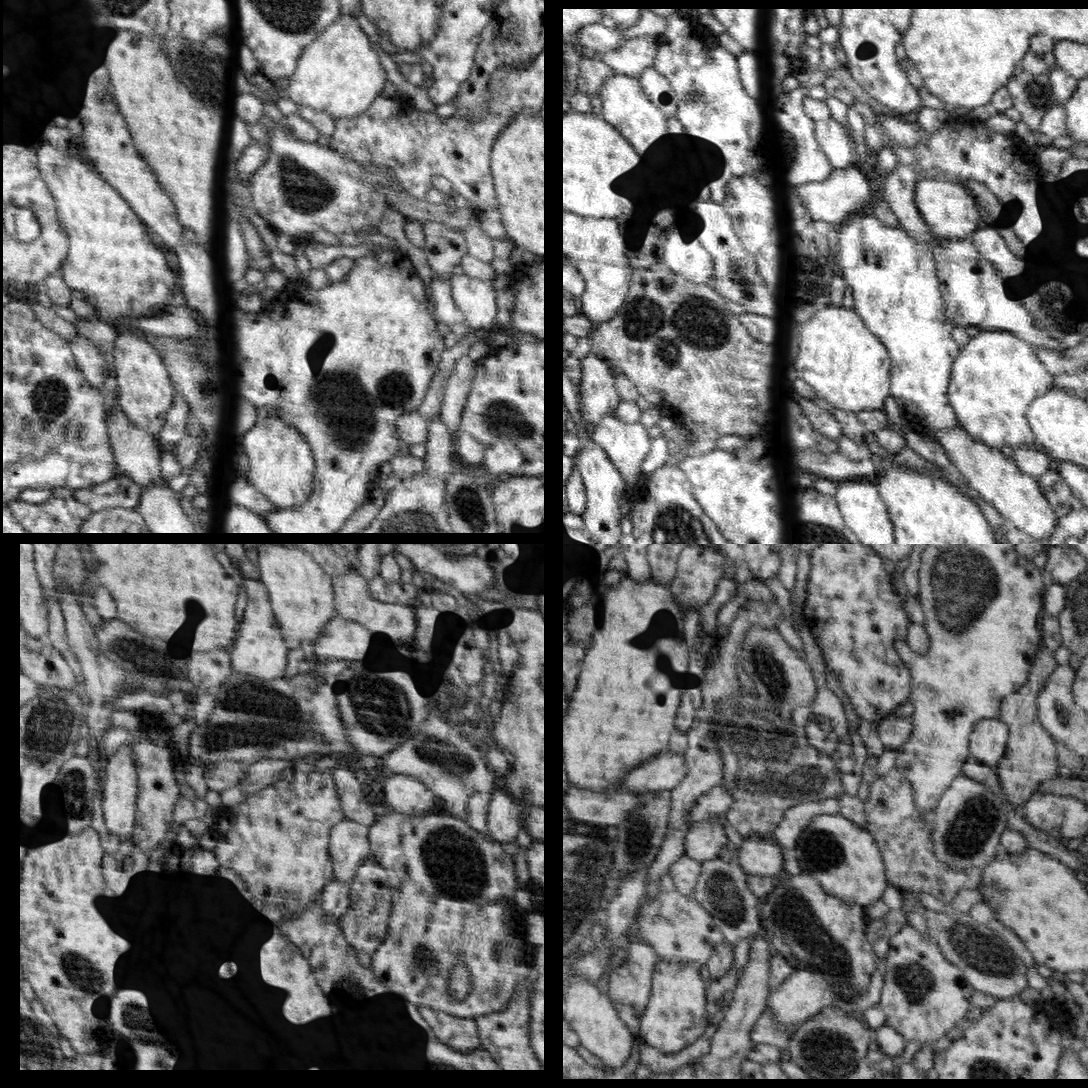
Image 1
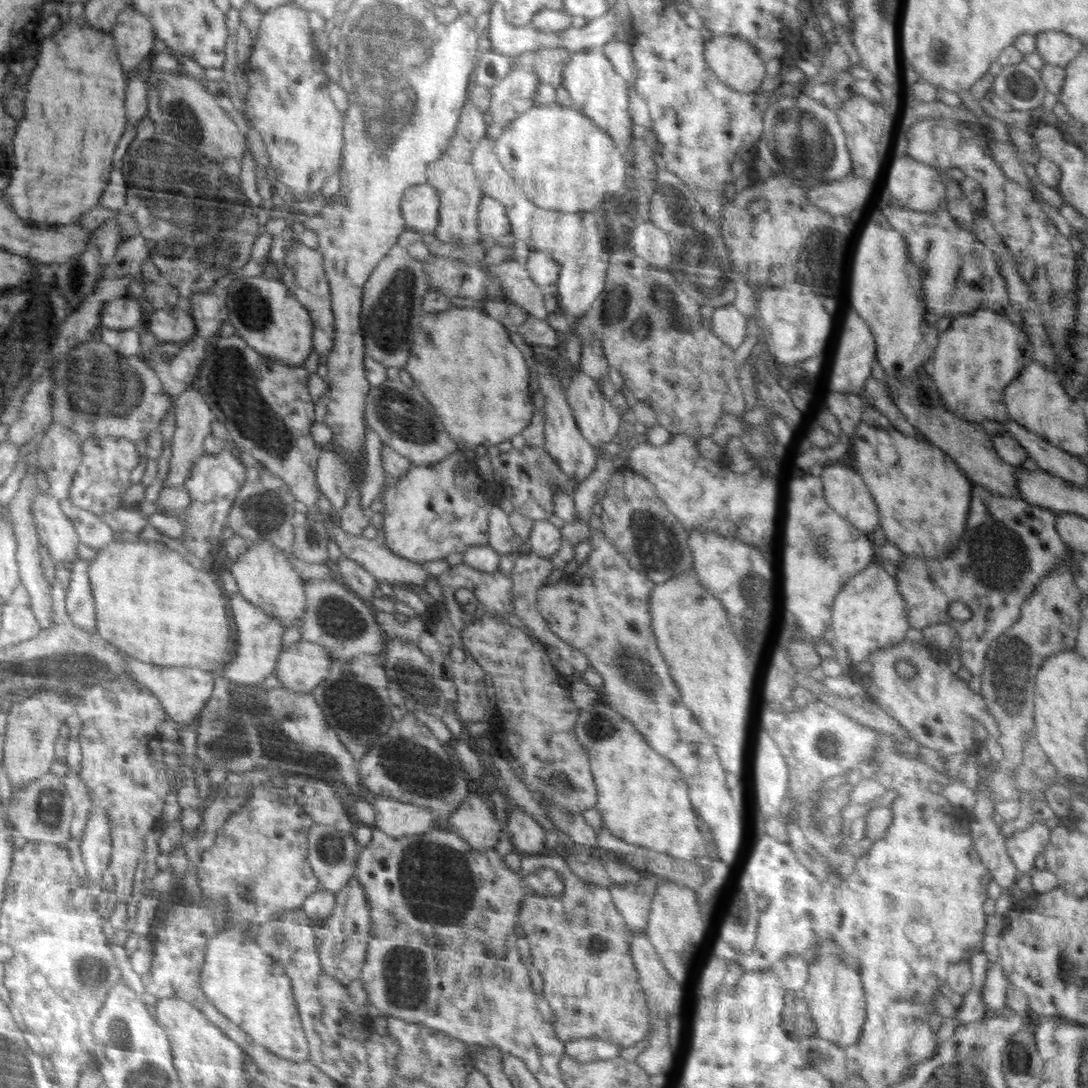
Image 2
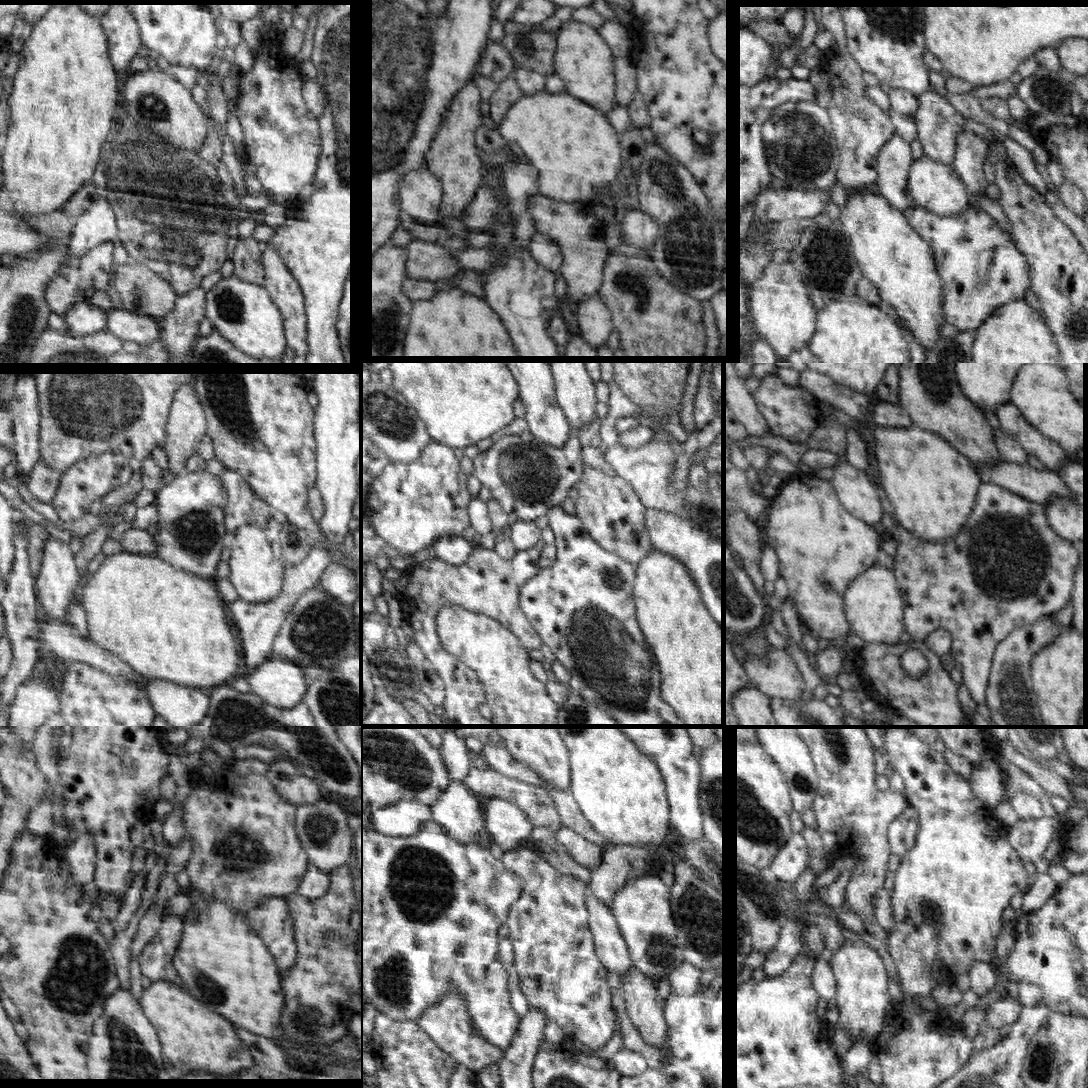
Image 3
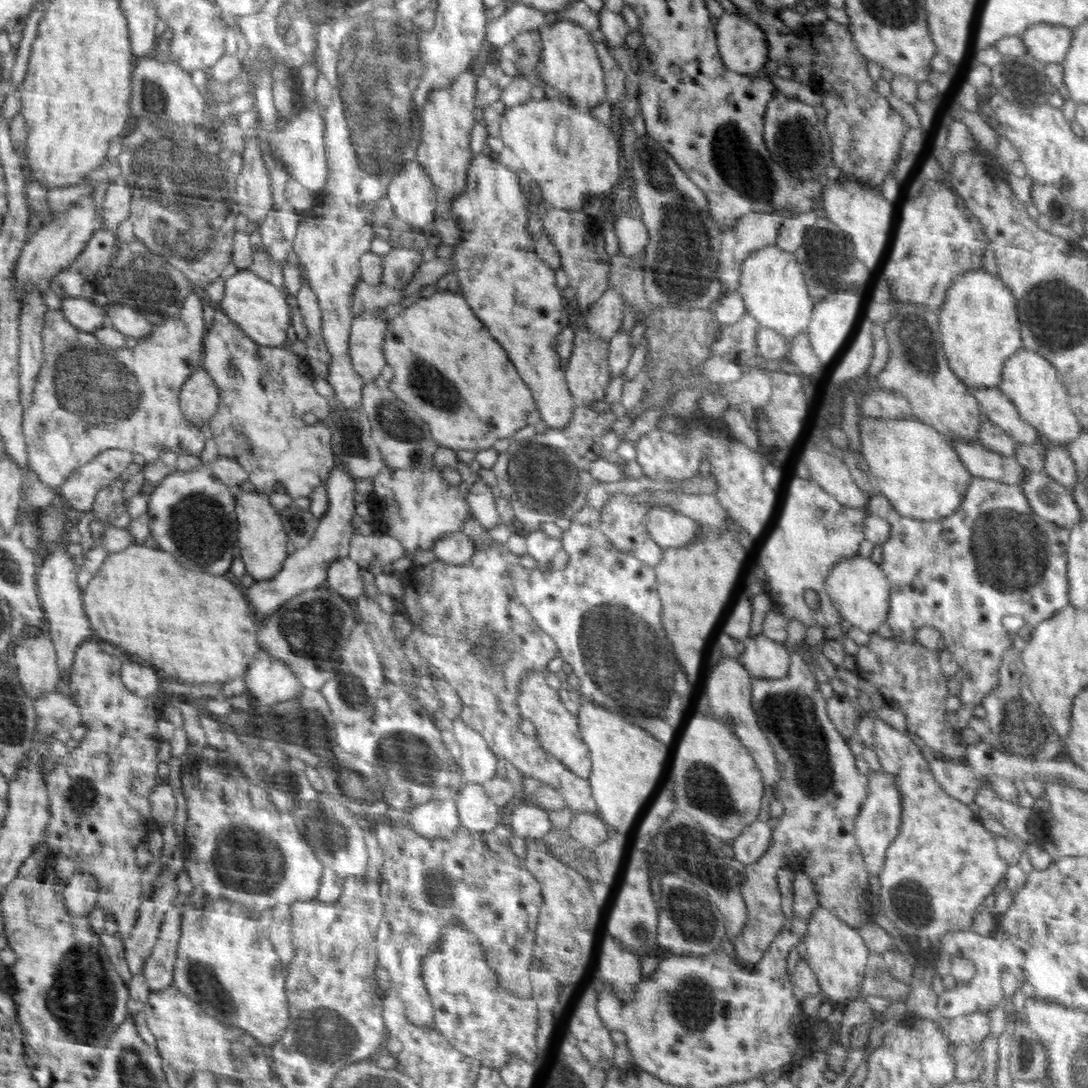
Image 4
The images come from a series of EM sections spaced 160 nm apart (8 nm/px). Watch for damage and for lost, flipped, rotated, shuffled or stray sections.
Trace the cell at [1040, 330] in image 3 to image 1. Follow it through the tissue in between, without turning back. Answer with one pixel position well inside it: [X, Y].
[993, 381]

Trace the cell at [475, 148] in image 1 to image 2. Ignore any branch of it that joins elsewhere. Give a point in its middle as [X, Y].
[939, 710]

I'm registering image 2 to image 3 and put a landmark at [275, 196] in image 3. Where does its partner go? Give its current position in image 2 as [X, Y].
[292, 193]

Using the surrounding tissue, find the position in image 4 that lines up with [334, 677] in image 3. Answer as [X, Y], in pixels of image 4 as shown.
[345, 669]

